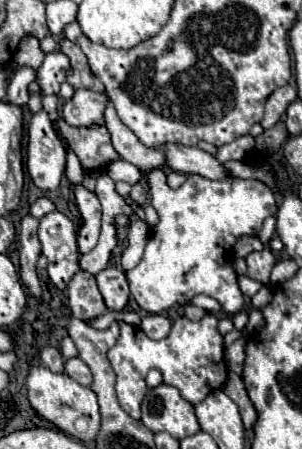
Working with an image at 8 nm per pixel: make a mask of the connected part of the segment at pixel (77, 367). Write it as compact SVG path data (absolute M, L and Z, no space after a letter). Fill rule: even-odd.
M71 357L71 359L65 361L65 373L67 373L71 379L79 381L81 385L91 385L91 383L93 383L93 375L91 375L89 367L87 367L79 357Z

